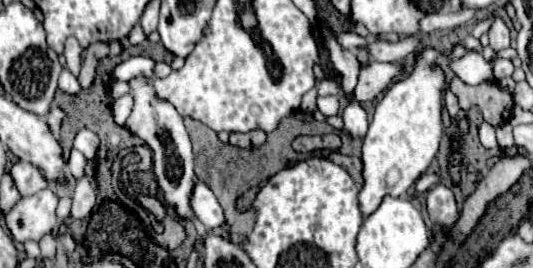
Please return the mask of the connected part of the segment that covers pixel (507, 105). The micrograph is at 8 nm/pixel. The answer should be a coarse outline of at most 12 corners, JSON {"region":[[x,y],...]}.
{"region":[[497,81],[449,83],[461,109],[477,105],[499,127],[511,119],[513,97]]}

